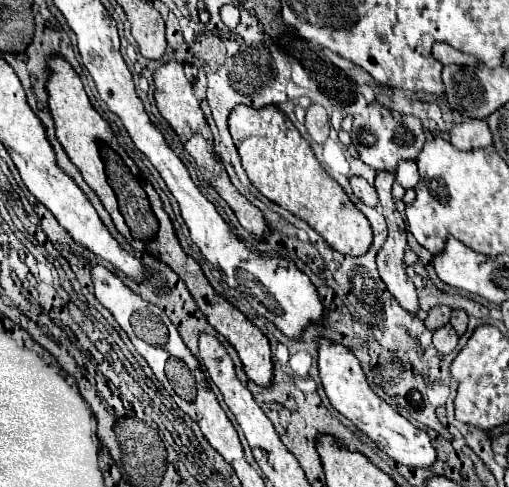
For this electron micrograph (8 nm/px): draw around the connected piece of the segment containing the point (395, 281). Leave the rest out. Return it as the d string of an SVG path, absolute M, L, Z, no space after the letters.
M378 172L376 174L376 190L378 190L378 198L380 198L380 204L382 204L382 208L384 208L384 218L386 218L386 222L388 222L388 240L384 242L384 246L382 246L382 250L378 250L378 258L376 258L376 264L378 264L378 272L380 272L380 278L384 280L384 284L386 284L386 288L388 288L388 292L398 300L398 304L406 310L406 312L410 312L410 314L414 314L414 316L418 316L420 314L420 306L418 306L418 296L416 296L416 290L414 290L414 286L412 286L412 282L408 280L408 276L406 276L406 270L404 270L404 250L406 250L406 224L404 224L404 220L402 220L402 216L398 214L398 210L394 208L394 198L392 198L392 194L390 194L390 190L392 190L392 184L394 184L394 174L382 174L382 172Z

